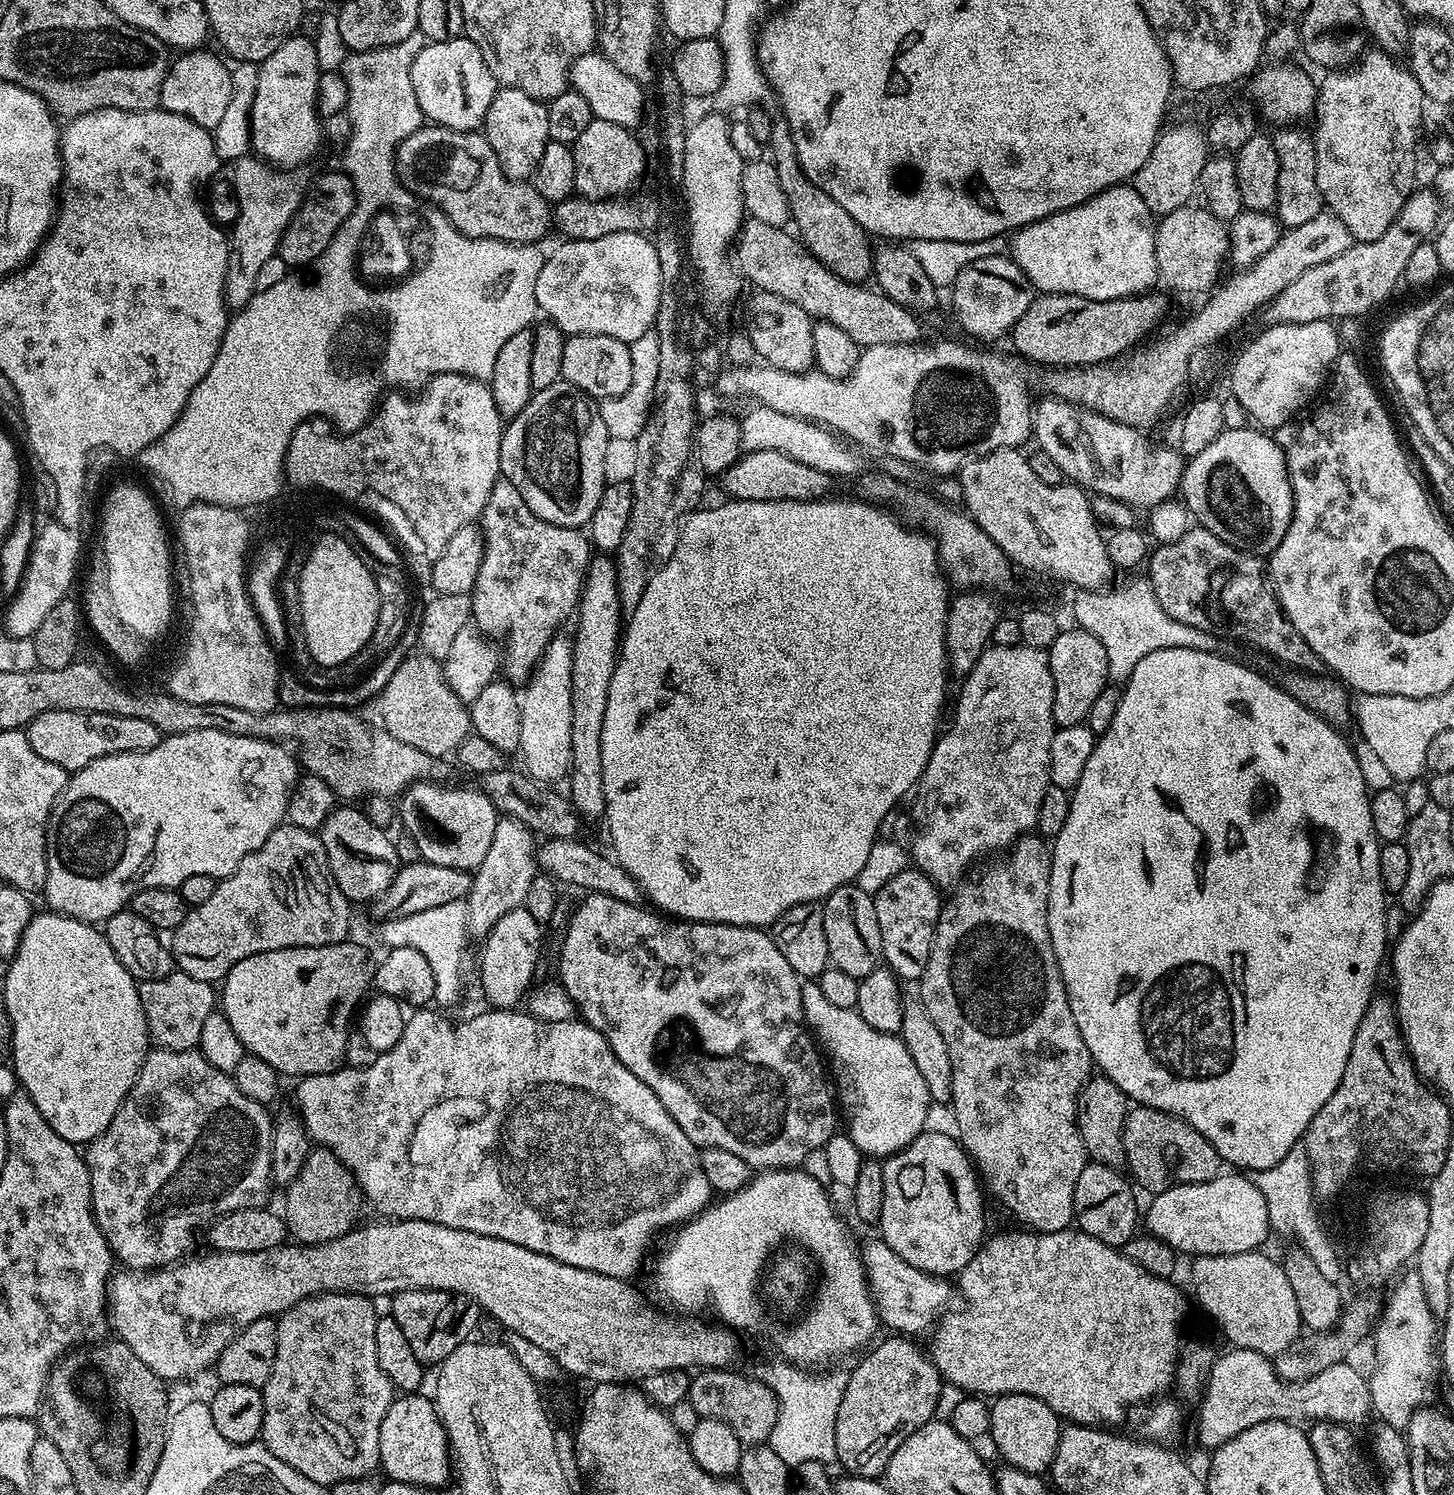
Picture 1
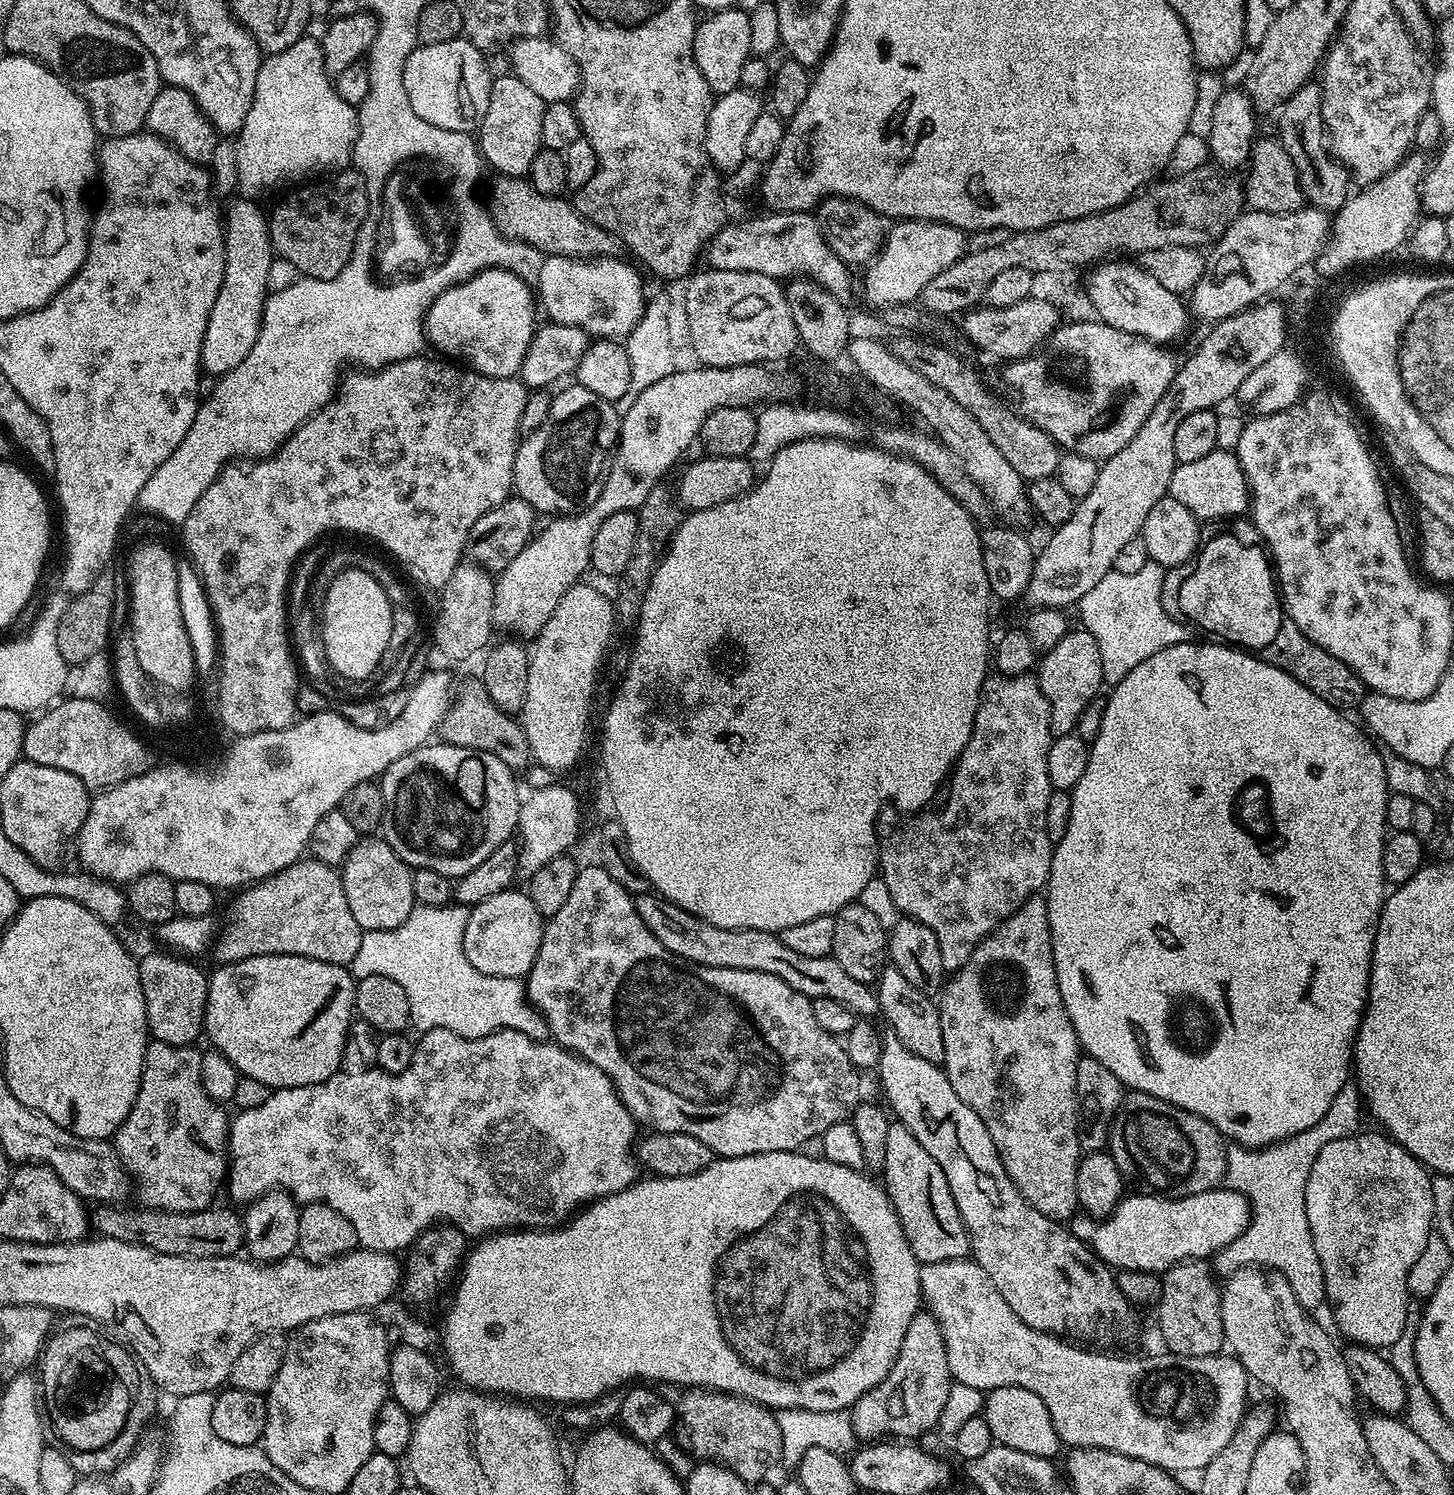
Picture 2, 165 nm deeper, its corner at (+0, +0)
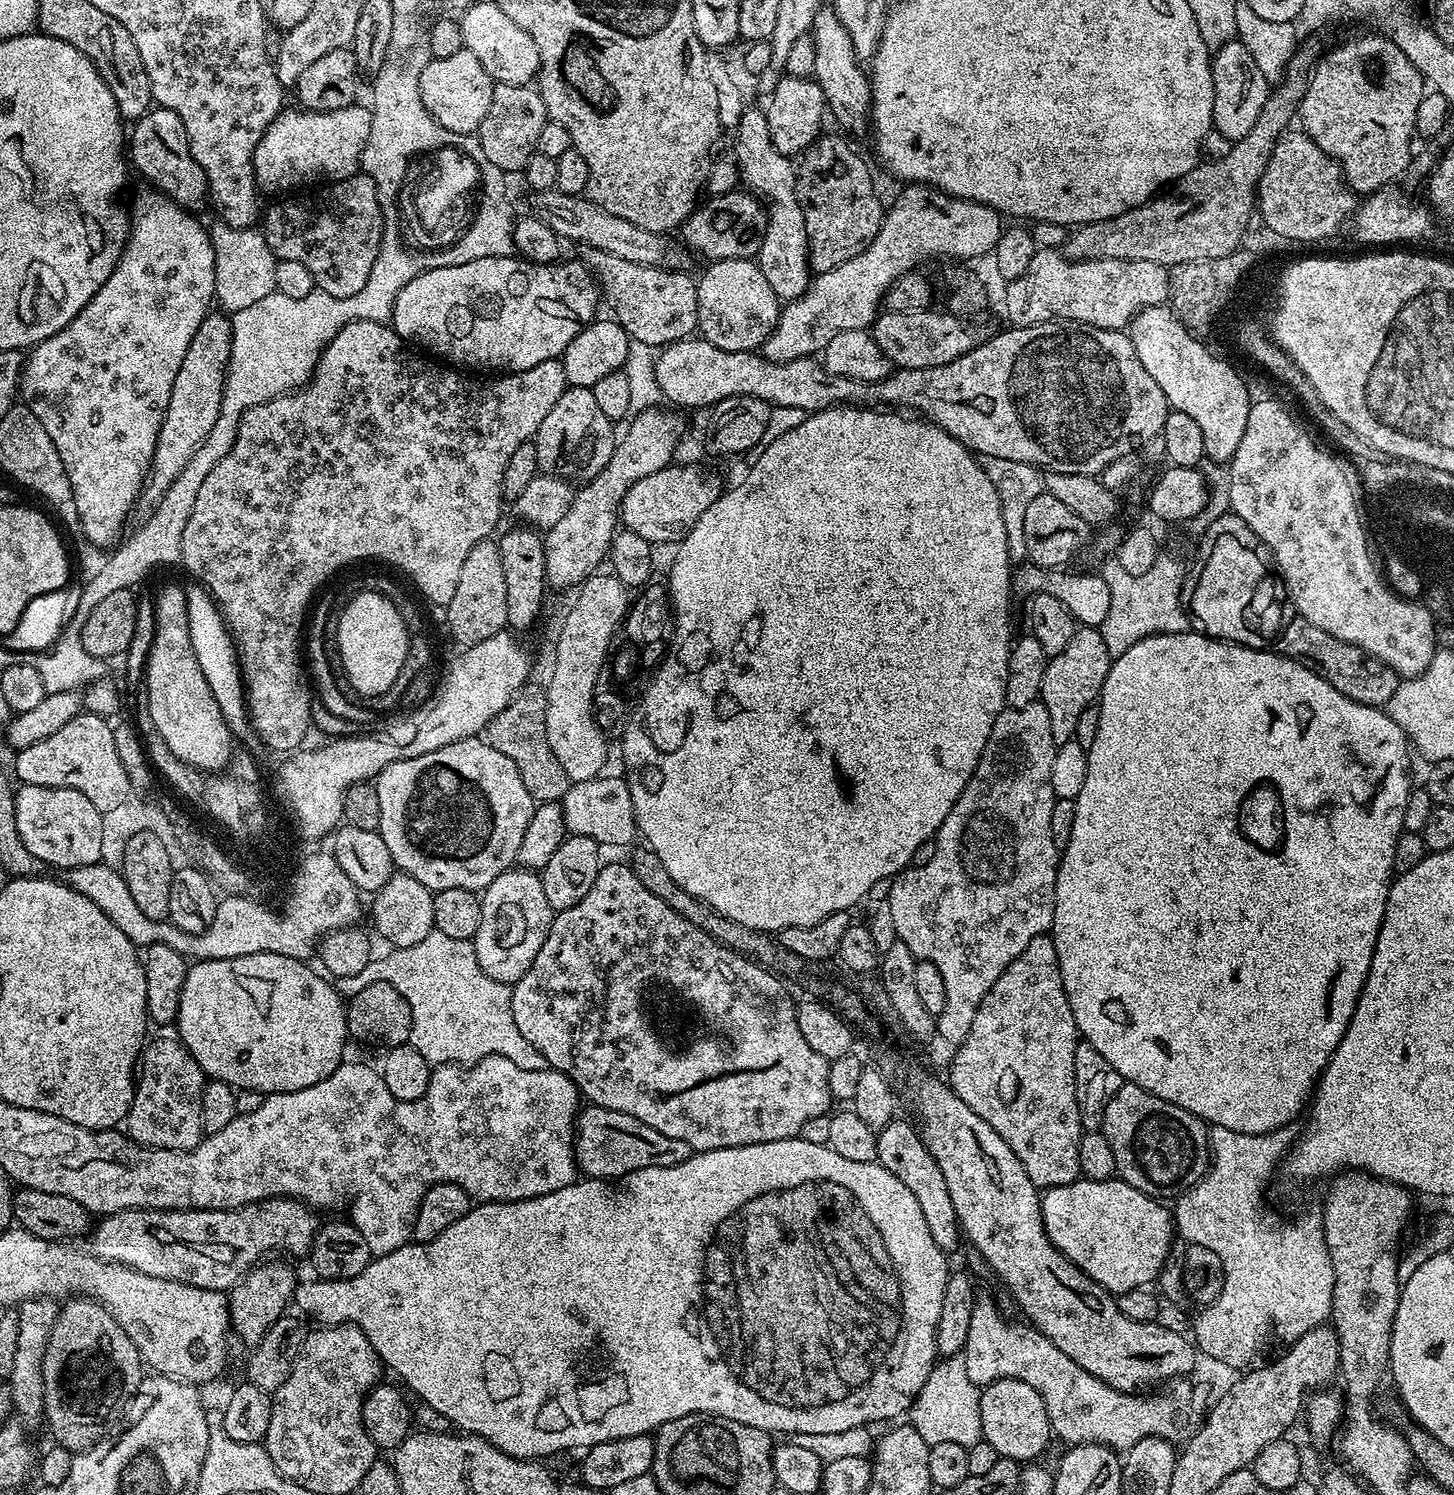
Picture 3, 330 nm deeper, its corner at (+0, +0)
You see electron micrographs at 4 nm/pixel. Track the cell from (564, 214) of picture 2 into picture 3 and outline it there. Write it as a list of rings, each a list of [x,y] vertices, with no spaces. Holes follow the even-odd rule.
[[[585,247],[582,260],[590,269],[591,275],[598,281],[599,291],[608,299],[612,307],[611,315],[616,323],[628,331],[631,339],[646,342],[653,346],[673,344],[676,340],[687,340],[698,328],[698,294],[696,293],[697,281],[688,277],[687,271],[669,272],[667,268],[651,268],[649,264],[626,262],[609,252],[597,248]]]

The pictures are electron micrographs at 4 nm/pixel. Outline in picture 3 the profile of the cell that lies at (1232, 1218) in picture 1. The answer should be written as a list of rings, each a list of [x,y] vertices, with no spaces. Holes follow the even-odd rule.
[[[1119,1178],[1110,1180],[1075,1180],[1066,1186],[1054,1186],[1041,1195],[1040,1209],[1042,1222],[1050,1242],[1071,1264],[1078,1266],[1094,1282],[1098,1282],[1108,1292],[1119,1294],[1135,1288],[1147,1288],[1159,1277],[1168,1259],[1174,1239],[1174,1216],[1163,1208],[1155,1196],[1134,1190]]]

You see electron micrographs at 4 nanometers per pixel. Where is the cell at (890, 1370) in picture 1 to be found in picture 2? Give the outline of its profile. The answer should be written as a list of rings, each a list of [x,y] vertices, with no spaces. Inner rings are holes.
[[[927,1310],[917,1312],[906,1330],[906,1338],[902,1338],[902,1350],[886,1378],[874,1386],[850,1409],[852,1425],[857,1437],[864,1442],[880,1442],[885,1438],[916,1438],[923,1432],[935,1429],[940,1422],[942,1406],[946,1406],[946,1398],[950,1394],[954,1381],[950,1374],[950,1366],[946,1362],[946,1342],[942,1338],[942,1330],[938,1322]]]

